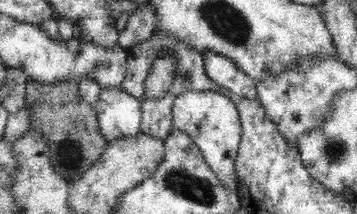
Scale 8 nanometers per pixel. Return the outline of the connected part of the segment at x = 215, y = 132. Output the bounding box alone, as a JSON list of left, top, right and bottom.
[171,91,241,191]

